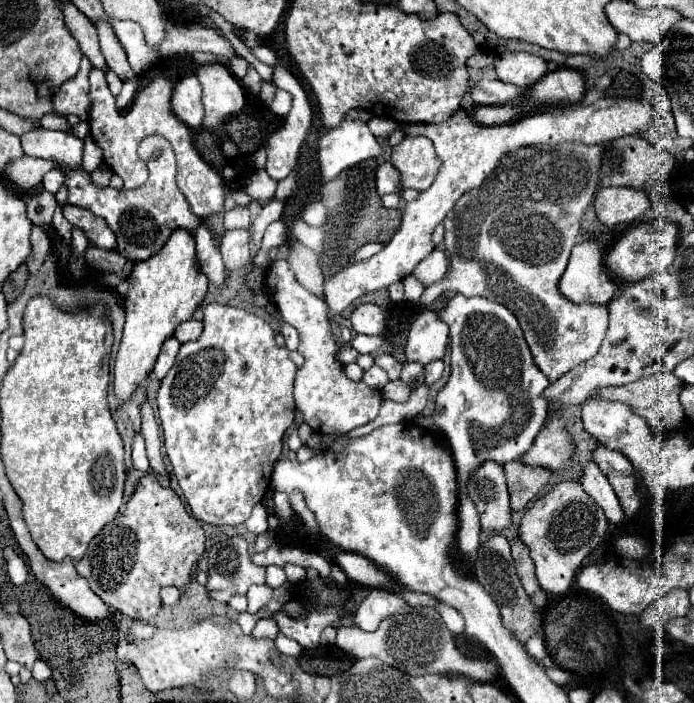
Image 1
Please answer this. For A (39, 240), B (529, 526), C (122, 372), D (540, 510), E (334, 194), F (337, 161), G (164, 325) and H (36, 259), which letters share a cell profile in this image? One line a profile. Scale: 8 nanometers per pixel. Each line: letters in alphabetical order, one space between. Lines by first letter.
A H
B D
C G
E
F

